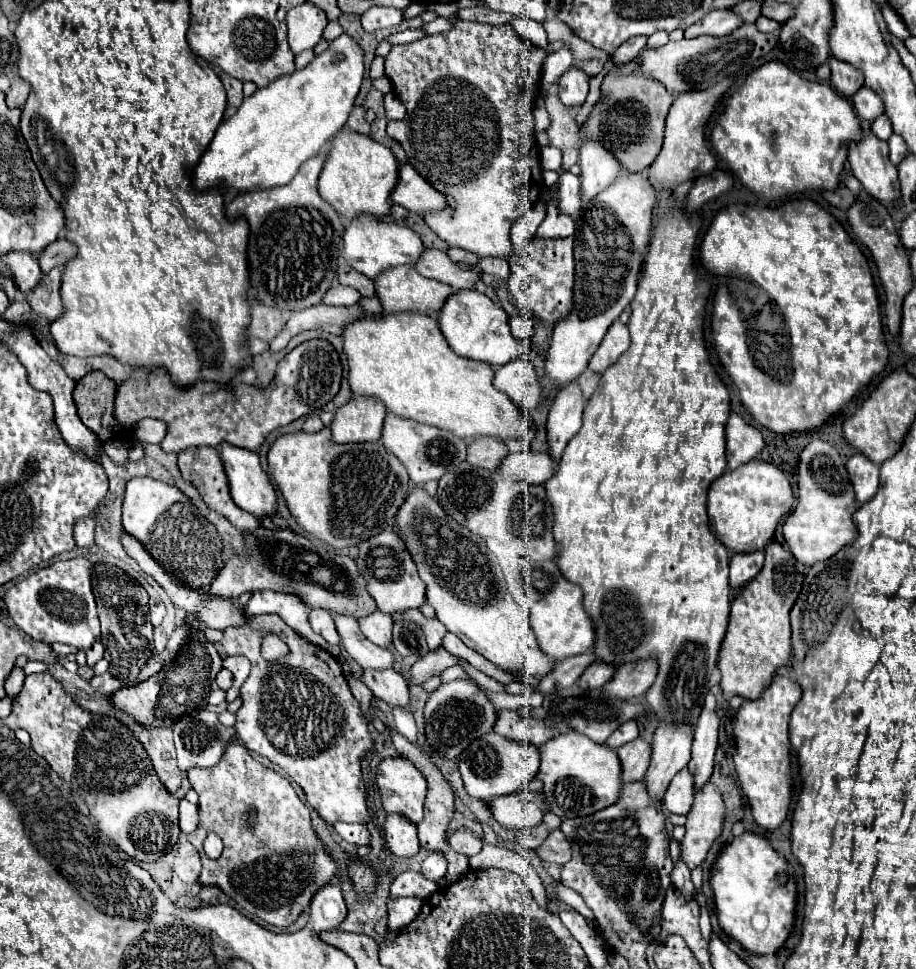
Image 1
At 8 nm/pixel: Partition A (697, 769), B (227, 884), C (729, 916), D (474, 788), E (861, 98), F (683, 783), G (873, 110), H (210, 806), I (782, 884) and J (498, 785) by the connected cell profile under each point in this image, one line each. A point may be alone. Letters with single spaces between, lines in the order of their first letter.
A
B H
C I
D J
E G
F

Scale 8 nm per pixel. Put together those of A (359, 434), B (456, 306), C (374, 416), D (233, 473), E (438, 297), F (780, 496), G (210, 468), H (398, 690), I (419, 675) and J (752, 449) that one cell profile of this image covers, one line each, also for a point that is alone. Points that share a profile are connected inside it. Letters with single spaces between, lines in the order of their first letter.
A C
B
D
E
F
G
H
I
J

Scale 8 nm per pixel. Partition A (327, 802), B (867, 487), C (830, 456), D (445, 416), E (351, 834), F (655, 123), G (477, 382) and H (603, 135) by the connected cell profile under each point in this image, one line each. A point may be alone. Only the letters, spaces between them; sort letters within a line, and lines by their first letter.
A
B
C
D G
E
F H

